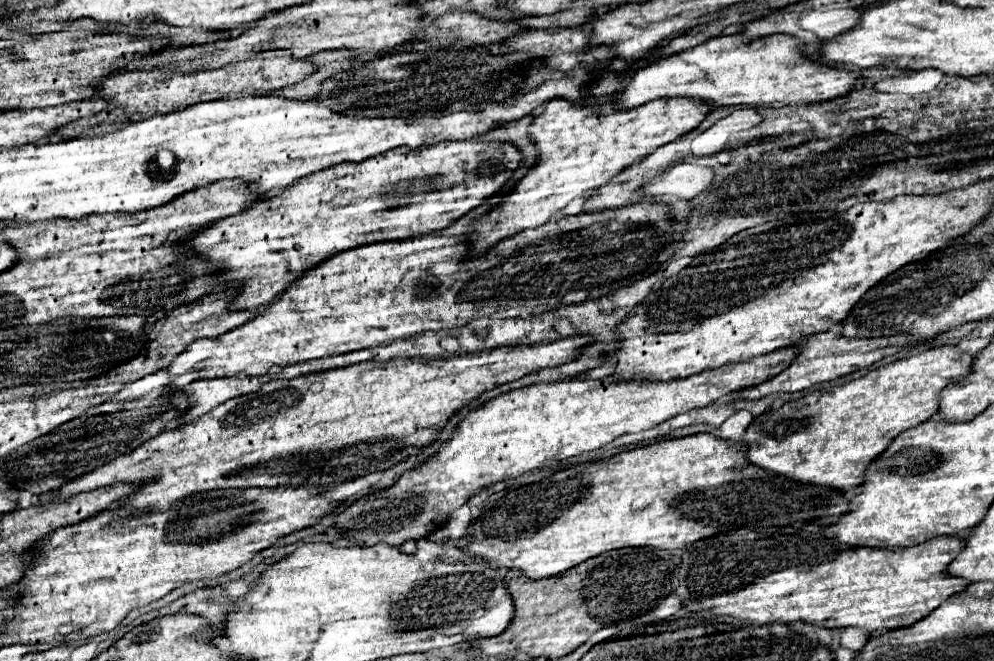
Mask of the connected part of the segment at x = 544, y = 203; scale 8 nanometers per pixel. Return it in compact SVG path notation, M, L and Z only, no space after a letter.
M617 71L597 75L597 83L593 83L597 107L585 107L585 103L569 103L565 99L545 103L543 113L529 125L541 159L515 189L505 195L505 201L497 209L473 225L471 255L485 253L489 247L517 231L539 227L581 193L605 185L623 169L631 167L635 159L643 159L661 145L697 129L711 113L711 105L701 103L701 99L655 99L653 103L645 103L645 107L633 107L633 111L617 111L617 107L609 103L613 91L621 91Z

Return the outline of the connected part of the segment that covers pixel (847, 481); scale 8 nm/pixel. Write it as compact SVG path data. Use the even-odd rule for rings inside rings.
M941 345L873 369L861 379L835 387L835 391L813 391L797 401L789 401L781 409L767 411L751 423L751 429L743 439L747 445L747 459L753 465L783 473L801 483L831 485L841 491L855 489L865 479L865 467L881 455L885 447L889 447L889 441L893 441L901 431L929 421L939 411L941 389L965 379L971 373L971 365L971 353L959 351L955 345Z

